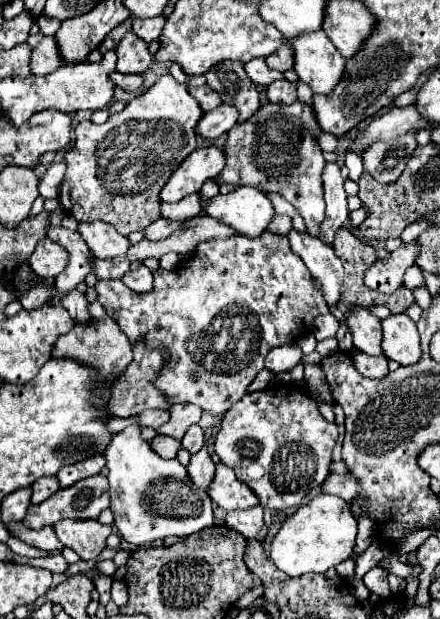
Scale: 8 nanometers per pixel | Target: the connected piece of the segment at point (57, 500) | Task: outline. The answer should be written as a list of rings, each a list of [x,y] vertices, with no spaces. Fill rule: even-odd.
[[[96,475],[90,479],[78,481],[74,487],[56,491],[50,499],[40,505],[30,505],[22,523],[30,529],[42,529],[46,525],[56,525],[62,519],[98,519],[98,515],[110,507],[110,493],[108,493],[108,479],[104,475]]]

